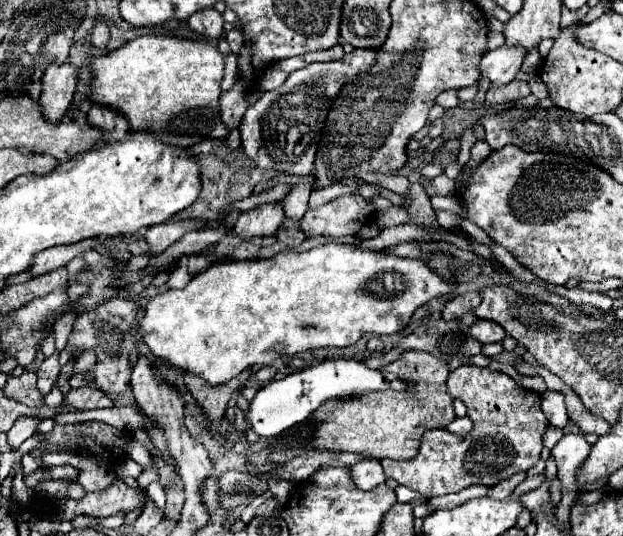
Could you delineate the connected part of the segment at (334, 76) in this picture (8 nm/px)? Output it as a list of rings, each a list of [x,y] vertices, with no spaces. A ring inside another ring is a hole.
[[[358,48],[342,60],[304,66],[288,76],[288,80],[270,92],[264,92],[254,104],[248,106],[242,124],[242,148],[256,166],[268,170],[282,170],[294,176],[310,174],[314,170],[314,156],[322,136],[324,120],[332,98],[350,82],[352,76],[366,72],[376,60],[376,50]]]

